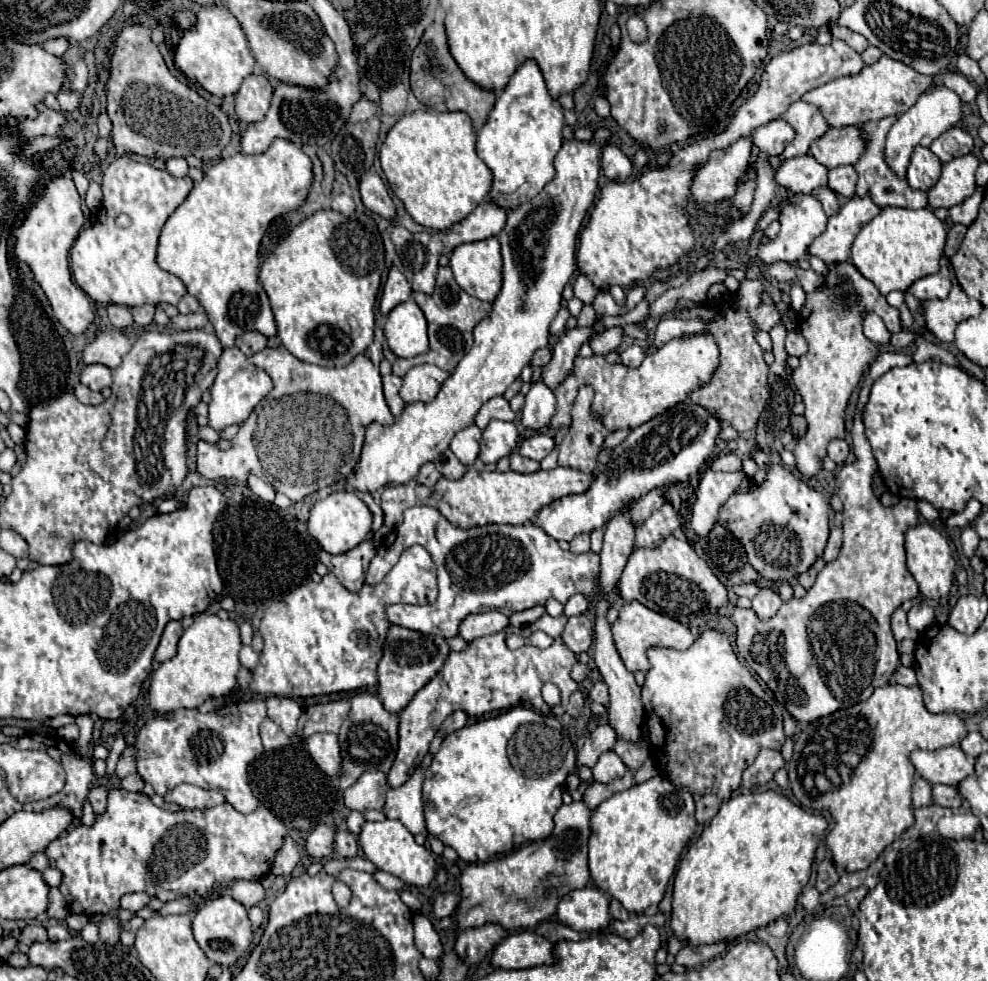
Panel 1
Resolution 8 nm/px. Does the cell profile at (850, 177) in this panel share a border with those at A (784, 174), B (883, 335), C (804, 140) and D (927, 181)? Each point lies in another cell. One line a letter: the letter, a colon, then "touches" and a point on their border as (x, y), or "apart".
A: touches (827, 177)
B: apart
C: apart
D: apart

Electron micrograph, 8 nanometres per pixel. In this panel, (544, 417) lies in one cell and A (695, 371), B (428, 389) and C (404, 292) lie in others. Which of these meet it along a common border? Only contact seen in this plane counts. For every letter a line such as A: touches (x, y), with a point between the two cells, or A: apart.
A: touches (555, 407)
B: apart
C: apart

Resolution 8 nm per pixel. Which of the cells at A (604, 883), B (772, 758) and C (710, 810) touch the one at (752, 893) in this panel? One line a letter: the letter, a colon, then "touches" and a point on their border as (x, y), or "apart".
A: touches (676, 868)
B: touches (755, 790)
C: touches (715, 815)

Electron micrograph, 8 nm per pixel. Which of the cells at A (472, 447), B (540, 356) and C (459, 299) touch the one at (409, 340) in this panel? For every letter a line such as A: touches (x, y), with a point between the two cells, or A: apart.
A: apart
B: apart
C: touches (426, 331)

